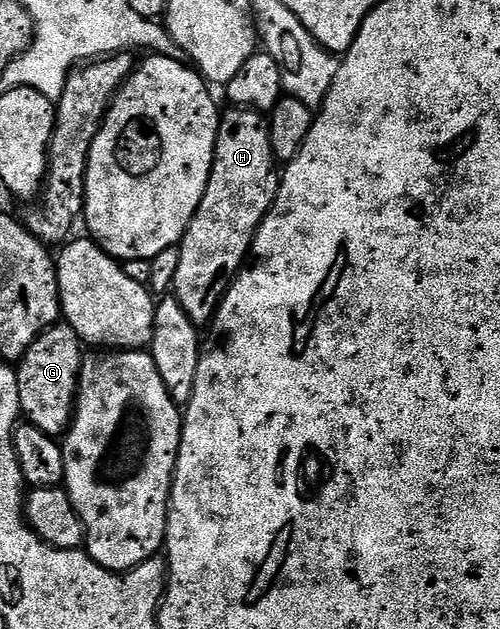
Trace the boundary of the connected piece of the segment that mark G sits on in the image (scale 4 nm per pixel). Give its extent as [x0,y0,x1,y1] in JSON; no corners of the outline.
[18,324,85,436]

